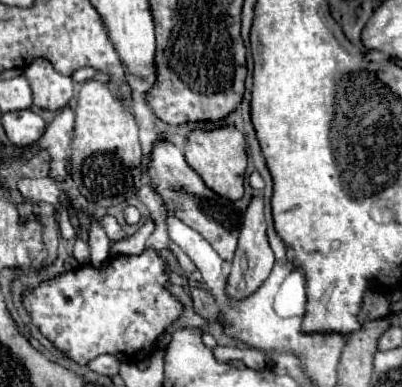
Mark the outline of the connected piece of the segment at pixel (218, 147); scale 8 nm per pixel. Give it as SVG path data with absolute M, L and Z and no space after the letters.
M227 126L227 128L217 128L211 132L193 130L187 138L187 144L185 144L185 160L203 178L203 182L211 190L215 190L219 196L229 198L229 200L243 198L247 150L245 150L245 138L237 128Z

